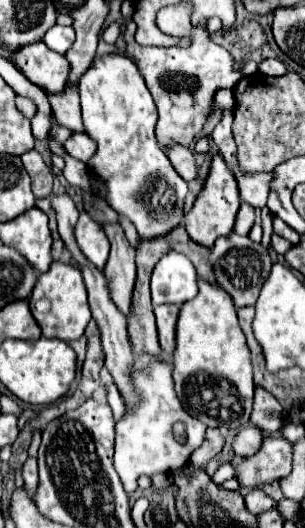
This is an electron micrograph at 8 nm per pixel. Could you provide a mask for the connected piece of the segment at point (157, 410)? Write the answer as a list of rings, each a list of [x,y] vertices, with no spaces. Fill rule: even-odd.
[[[137,356],[135,364],[133,364],[133,380],[135,386],[139,390],[141,396],[141,404],[137,410],[133,412],[125,412],[125,416],[117,422],[117,436],[115,436],[115,470],[123,482],[123,488],[127,494],[133,494],[137,490],[137,478],[141,474],[153,476],[157,472],[171,472],[173,468],[183,466],[191,452],[201,446],[201,442],[205,440],[205,430],[207,426],[203,422],[199,422],[197,418],[189,416],[181,402],[175,396],[173,390],[173,378],[171,378],[171,368],[173,364],[169,362],[161,362],[153,356]],[[153,370],[159,370],[153,372]],[[161,370],[167,370],[167,374],[161,374]],[[175,422],[183,422],[187,428],[187,438],[189,442],[183,446],[179,442],[175,442],[171,428]]]

